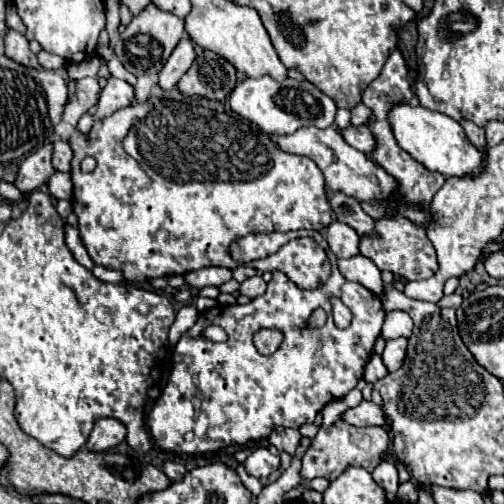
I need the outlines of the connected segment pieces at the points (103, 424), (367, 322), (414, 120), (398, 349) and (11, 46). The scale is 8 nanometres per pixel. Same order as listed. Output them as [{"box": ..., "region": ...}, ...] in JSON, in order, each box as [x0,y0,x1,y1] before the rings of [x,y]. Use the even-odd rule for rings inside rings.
[{"box":[88,418,126,452],"region":[[[100,418],[88,436],[88,450],[102,452],[118,446],[126,438],[126,426],[116,418]]]},{"box":[148,250,384,454],"region":[[[332,250],[328,256],[332,262],[332,276],[322,288],[300,290],[296,284],[288,280],[286,274],[274,270],[266,294],[250,300],[245,305],[218,304],[210,310],[210,318],[208,314],[198,316],[198,322],[174,346],[170,380],[148,414],[150,434],[162,450],[170,450],[176,454],[206,454],[206,452],[216,452],[230,444],[246,444],[250,440],[268,438],[272,426],[300,428],[306,422],[314,422],[314,416],[328,402],[344,398],[356,386],[356,382],[364,374],[366,362],[372,356],[374,342],[380,336],[380,328],[384,322],[384,308],[380,306],[380,298],[376,294],[372,296],[372,292],[366,290],[362,284],[350,282],[338,272],[336,256],[332,254]],[[332,296],[340,298],[352,310],[354,318],[346,330],[338,330],[332,322],[332,304],[330,304]],[[316,308],[326,310],[328,322],[322,328],[310,330],[304,326],[304,322]],[[210,324],[222,326],[228,334],[228,340],[226,342],[204,340],[200,334]],[[260,328],[276,328],[284,332],[284,340],[280,348],[270,356],[262,356],[252,342],[254,334]]]},{"box":[388,102,484,178],"region":[[[400,102],[390,108],[388,122],[392,126],[392,134],[398,146],[432,172],[440,172],[448,178],[448,176],[460,176],[460,174],[476,174],[476,170],[484,166],[484,152],[476,150],[468,142],[464,128],[442,112]]]},{"box":[382,338,408,372],"region":[[[396,338],[386,342],[386,348],[382,352],[382,362],[388,368],[388,372],[396,372],[402,366],[406,356],[406,346],[408,346],[406,338]]]},{"box":[4,30,40,68],"region":[[[10,30],[4,38],[6,42],[6,56],[22,66],[30,66],[30,68],[40,68],[38,60],[36,60],[36,54],[28,48],[28,40],[24,34],[16,32],[16,30]]]}]

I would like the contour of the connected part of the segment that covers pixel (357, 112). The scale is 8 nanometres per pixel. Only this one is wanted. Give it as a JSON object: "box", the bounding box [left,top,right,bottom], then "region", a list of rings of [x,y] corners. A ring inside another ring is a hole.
{"box":[350,104,372,126],"region":[[[358,104],[358,106],[352,108],[350,112],[352,112],[352,124],[354,124],[354,126],[364,126],[364,124],[368,124],[370,118],[372,118],[372,110],[370,110],[368,106],[364,106],[364,104]]]}

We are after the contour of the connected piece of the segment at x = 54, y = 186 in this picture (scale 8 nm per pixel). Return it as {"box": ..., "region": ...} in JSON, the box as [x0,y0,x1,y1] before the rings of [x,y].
{"box":[48,172,72,200],"region":[[[56,172],[50,180],[48,180],[48,190],[54,198],[66,198],[70,200],[72,198],[72,180],[70,180],[70,174],[64,174],[64,172]]]}

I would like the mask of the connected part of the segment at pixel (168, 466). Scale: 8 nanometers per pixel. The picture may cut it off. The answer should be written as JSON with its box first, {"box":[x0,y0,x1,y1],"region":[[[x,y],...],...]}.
{"box":[162,462,184,480],"region":[[[164,462],[164,466],[162,466],[162,470],[164,470],[164,474],[170,478],[170,480],[176,480],[176,478],[180,478],[180,474],[184,474],[184,464],[178,464],[178,462]]]}

